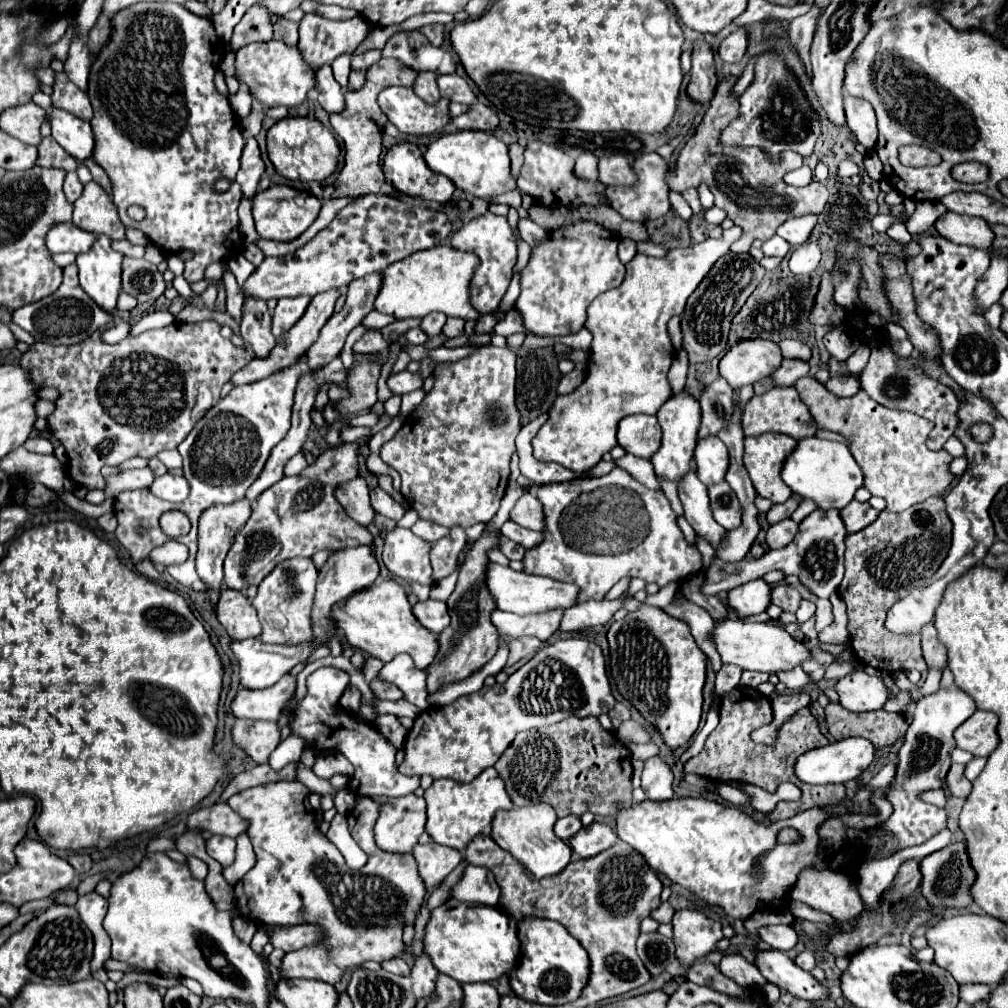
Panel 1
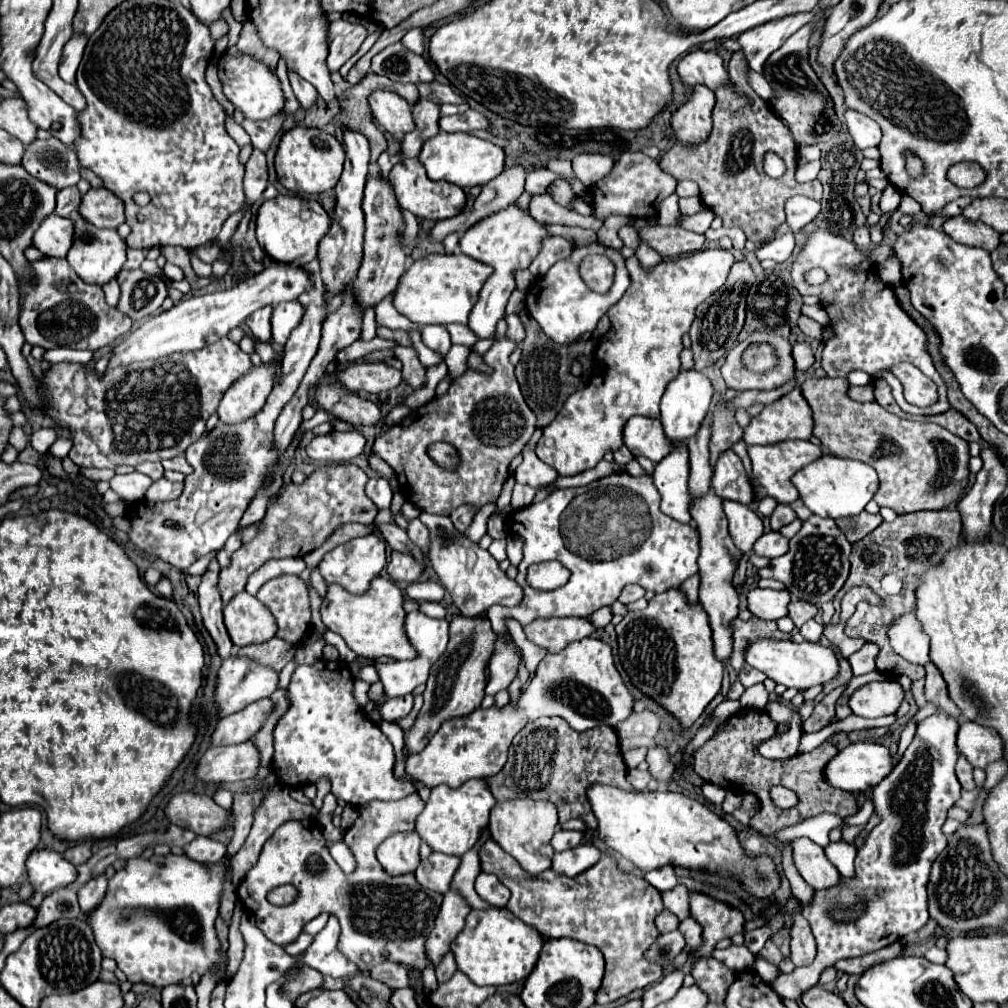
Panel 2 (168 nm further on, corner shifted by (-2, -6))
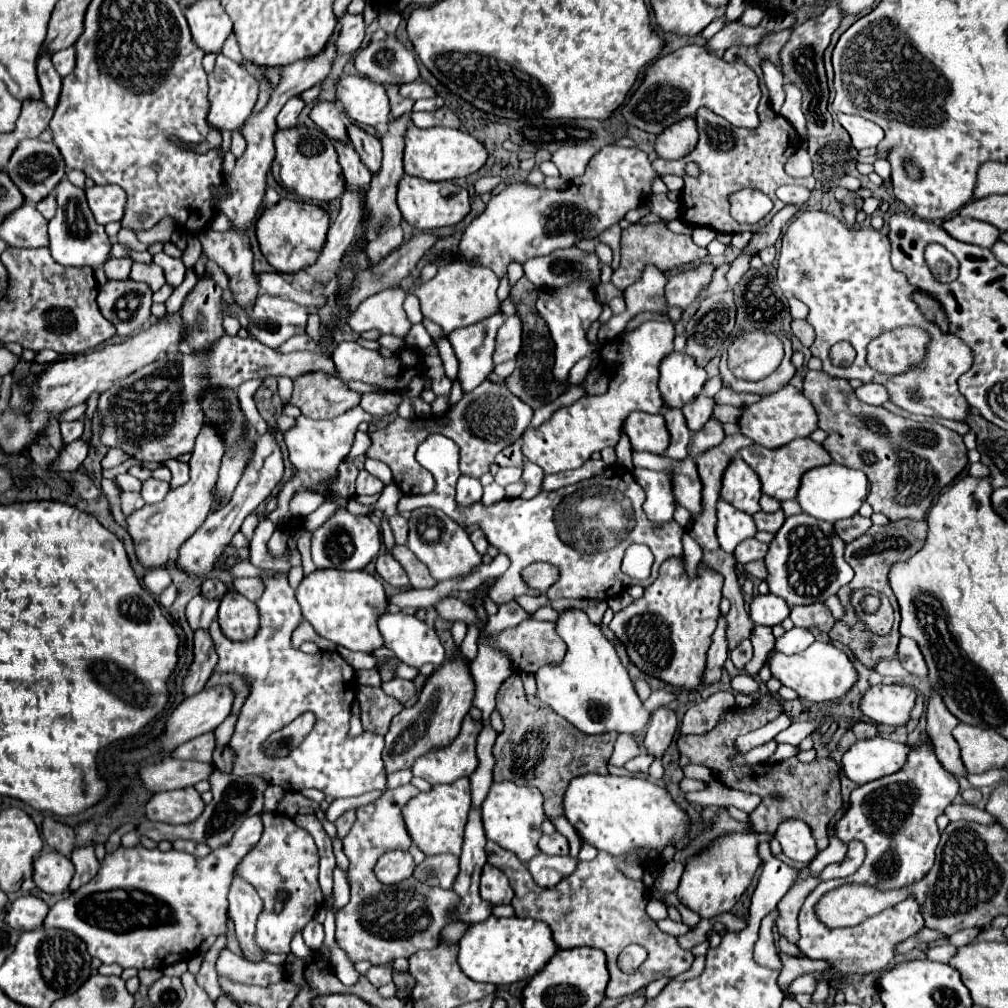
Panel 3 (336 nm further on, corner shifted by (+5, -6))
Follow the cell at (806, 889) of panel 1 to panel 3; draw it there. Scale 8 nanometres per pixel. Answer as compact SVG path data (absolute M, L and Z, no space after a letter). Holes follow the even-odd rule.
M789 819L777 827L775 839L781 843L783 853L799 863L811 863L817 855L815 839L811 837L811 829L807 823Z

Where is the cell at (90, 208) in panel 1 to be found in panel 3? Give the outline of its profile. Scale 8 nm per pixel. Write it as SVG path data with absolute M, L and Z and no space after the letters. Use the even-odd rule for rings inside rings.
M95 185L91 189L85 189L85 195L87 195L89 209L91 209L91 213L99 225L107 225L111 221L121 221L123 207L127 201L127 195L121 187L117 187L117 185L99 187L99 185Z

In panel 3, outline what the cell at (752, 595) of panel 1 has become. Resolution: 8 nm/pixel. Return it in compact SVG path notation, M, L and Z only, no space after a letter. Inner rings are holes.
M767 593L767 595L753 597L749 613L757 625L773 627L773 625L777 625L777 621L783 621L785 617L789 617L789 607L785 605L785 601L781 597Z

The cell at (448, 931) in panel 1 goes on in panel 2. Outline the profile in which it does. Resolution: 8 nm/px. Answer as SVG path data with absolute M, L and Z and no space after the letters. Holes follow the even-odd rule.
M488 909L470 913L466 919L466 929L458 933L450 945L458 969L476 985L510 985L526 979L540 955L544 937L538 929L526 925L514 917L508 909Z

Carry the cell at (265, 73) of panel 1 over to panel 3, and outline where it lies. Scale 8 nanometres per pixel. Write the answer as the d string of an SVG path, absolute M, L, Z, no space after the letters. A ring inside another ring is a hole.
M219 53L215 69L213 69L213 73L209 73L209 101L211 101L211 109L209 109L209 117L207 117L209 123L219 127L221 131L239 129L245 123L245 119L251 115L251 111L257 103L257 95L259 95L257 81L239 63L231 61Z

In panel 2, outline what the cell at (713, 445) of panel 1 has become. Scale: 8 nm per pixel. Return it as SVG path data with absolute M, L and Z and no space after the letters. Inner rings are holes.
M734 451L722 453L714 467L712 487L722 499L732 499L742 505L750 505L754 501L754 487L750 477Z

